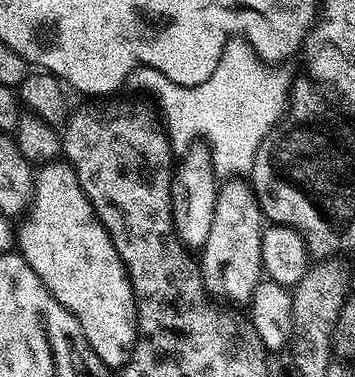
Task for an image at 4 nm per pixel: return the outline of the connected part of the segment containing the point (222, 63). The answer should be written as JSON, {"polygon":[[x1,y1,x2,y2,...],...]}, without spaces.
{"polygon":[[236,35,221,51,221,59,205,83,178,85,156,69,137,69,133,77,159,96,165,128,176,150,186,150,196,139,207,137,203,139,209,144,216,174,241,175,250,170,257,147,288,111,293,76,279,68,283,67,264,60,252,42]]}

